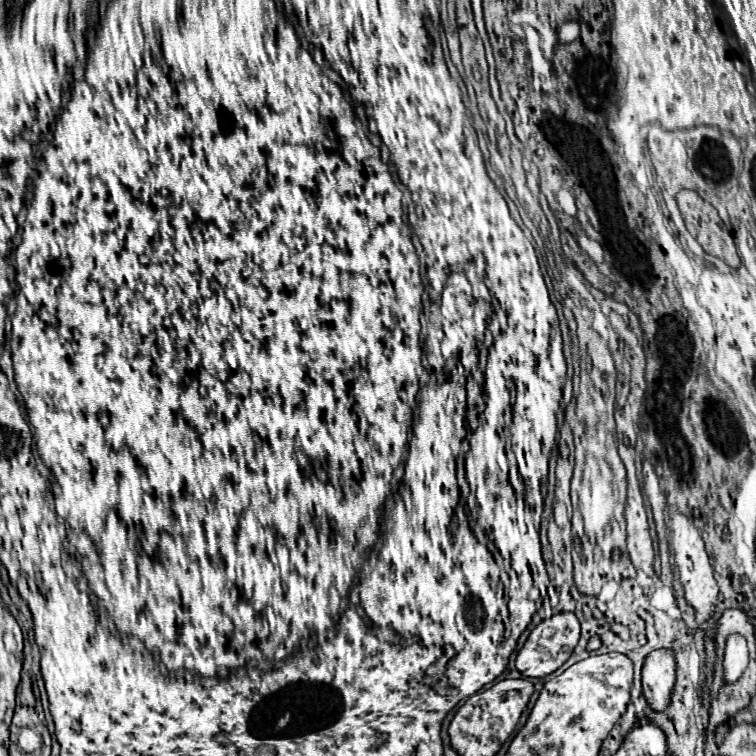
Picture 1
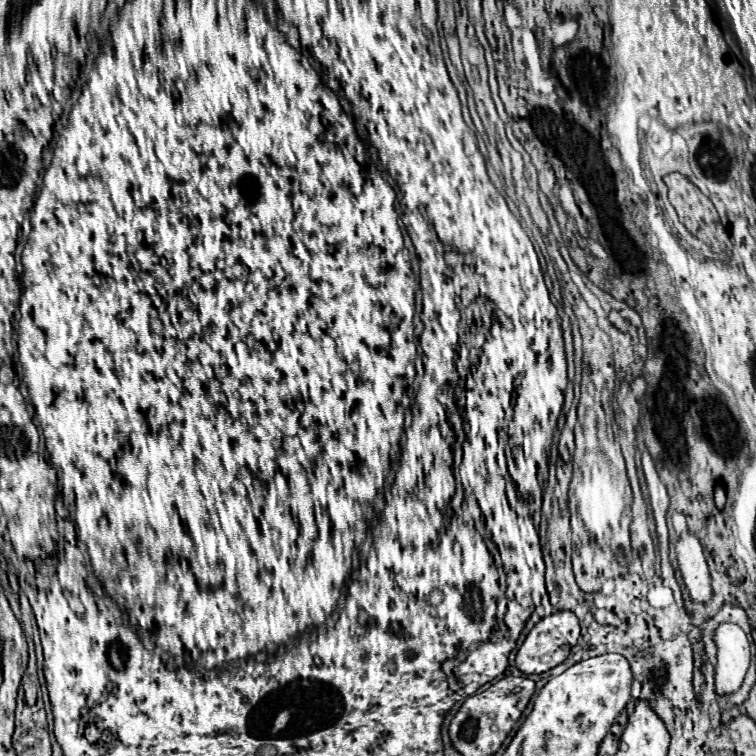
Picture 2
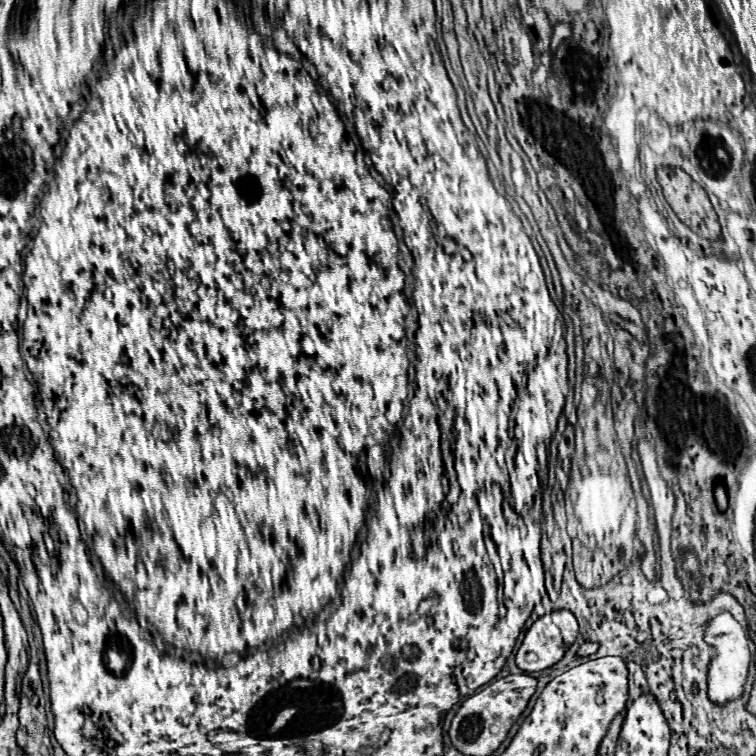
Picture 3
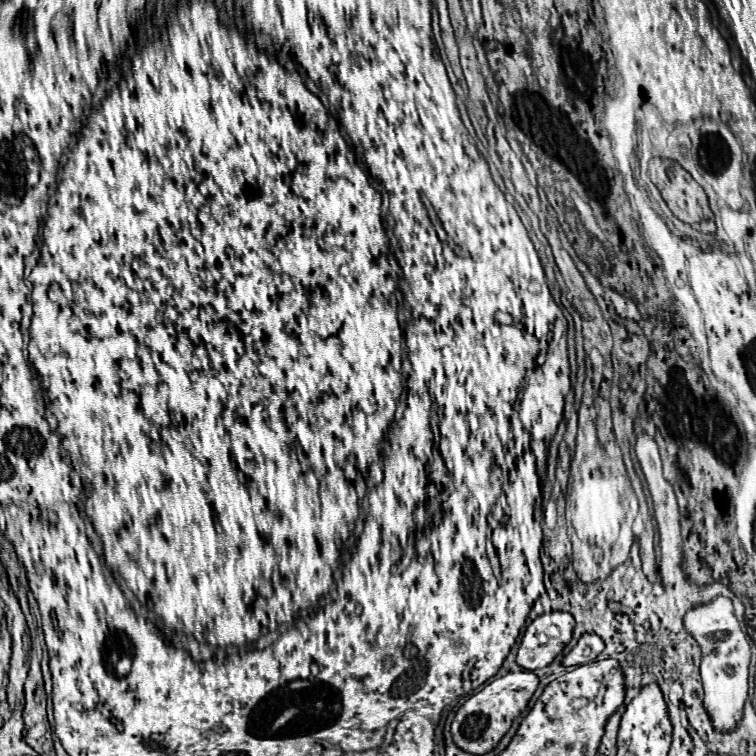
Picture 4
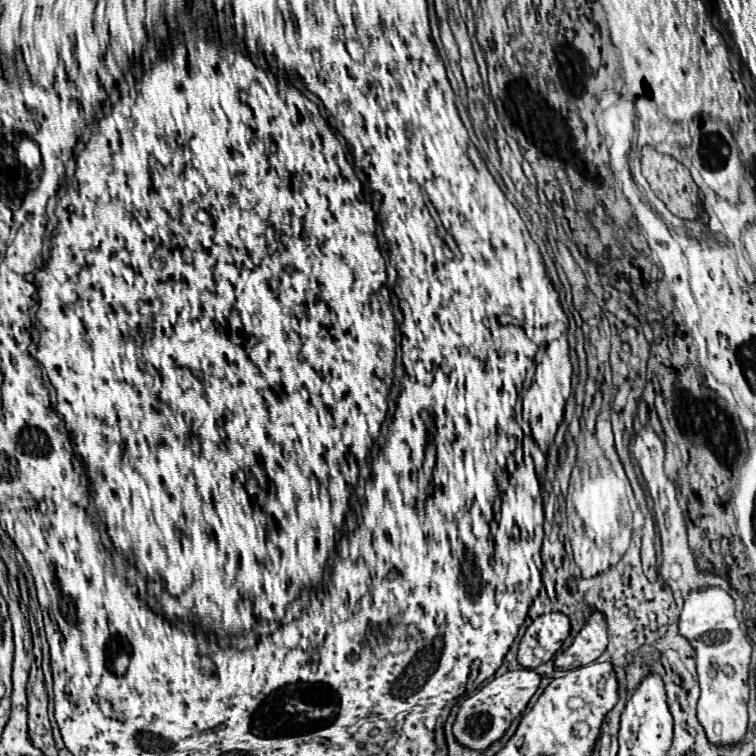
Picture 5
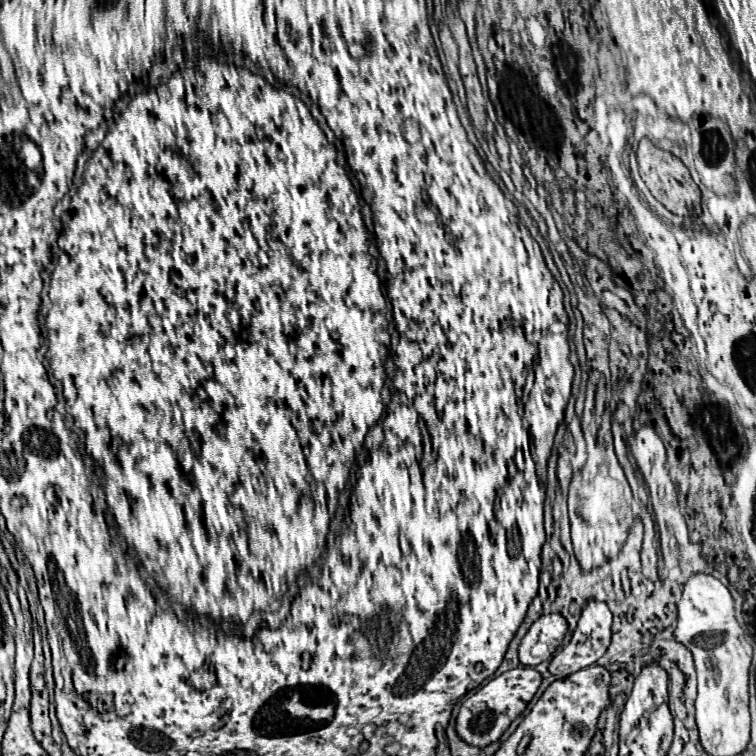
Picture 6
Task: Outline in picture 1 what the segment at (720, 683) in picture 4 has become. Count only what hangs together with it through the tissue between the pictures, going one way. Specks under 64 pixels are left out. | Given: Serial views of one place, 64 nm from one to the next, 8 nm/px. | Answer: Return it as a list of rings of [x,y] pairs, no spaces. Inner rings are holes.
[[[740,634],[728,636],[726,642],[726,658],[724,658],[724,670],[726,670],[726,680],[734,682],[742,676],[744,668],[749,663],[749,651],[747,642]]]

